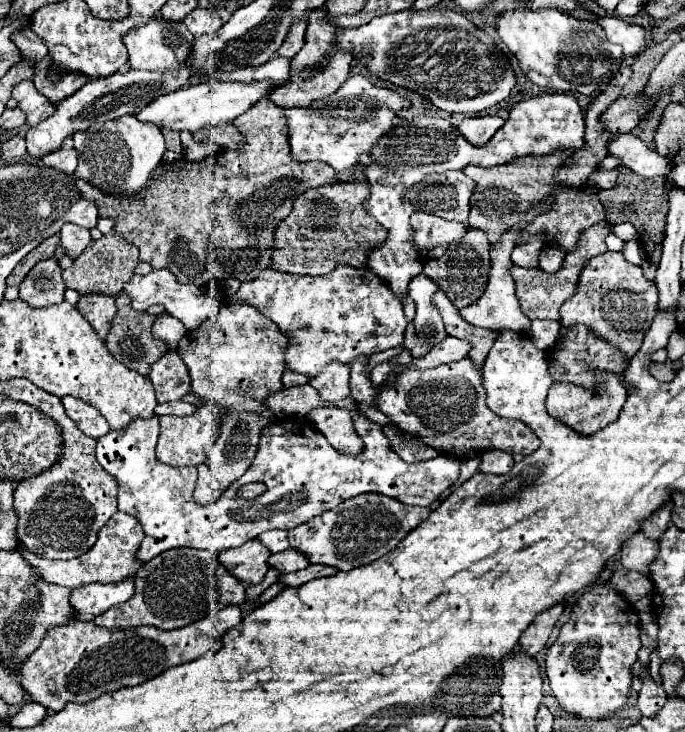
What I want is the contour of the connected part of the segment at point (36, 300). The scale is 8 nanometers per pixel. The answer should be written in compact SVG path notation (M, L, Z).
M56 259L40 261L20 283L20 299L32 307L48 307L64 299L62 269Z

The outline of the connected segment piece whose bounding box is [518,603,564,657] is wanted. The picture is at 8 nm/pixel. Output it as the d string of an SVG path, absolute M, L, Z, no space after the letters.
M558 603L558 605L550 607L548 611L540 613L540 615L530 623L530 627L520 635L520 641L518 641L520 651L522 651L524 655L536 657L536 655L546 647L546 643L548 643L548 639L550 639L550 633L552 633L552 629L554 629L558 617L562 615L562 611L564 611L564 605Z

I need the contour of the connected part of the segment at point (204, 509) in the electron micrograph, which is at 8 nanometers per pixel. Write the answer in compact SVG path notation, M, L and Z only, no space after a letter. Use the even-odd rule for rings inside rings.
M356 411L352 419L366 445L364 453L358 457L340 455L306 419L300 419L300 425L296 421L272 421L268 431L262 433L258 453L248 471L210 505L200 505L192 497L198 479L196 467L168 467L156 459L154 447L160 433L158 417L136 419L126 429L110 431L100 437L96 441L96 459L118 481L118 511L136 517L146 533L138 549L138 559L142 561L150 561L174 547L198 547L218 555L256 539L264 531L294 529L350 497L370 491L406 505L428 507L458 479L458 459L434 457L408 465L392 451L380 425L360 417ZM252 481L262 481L266 491L252 501L236 497L236 491Z

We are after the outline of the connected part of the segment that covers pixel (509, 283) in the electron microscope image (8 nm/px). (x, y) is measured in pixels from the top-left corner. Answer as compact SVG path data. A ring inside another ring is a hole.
M520 227L508 231L500 243L492 245L490 247L490 259L492 259L492 273L490 273L490 281L488 281L488 287L484 291L484 295L472 303L470 307L464 307L460 311L462 319L476 325L476 327L484 327L484 329L494 329L494 331L500 331L500 329L510 329L510 331L518 331L518 333L524 333L528 331L530 327L530 319L522 313L520 305L518 305L518 299L514 295L514 281L508 273L508 269L512 267L512 261L510 261L510 253L514 249L514 239L516 239L516 233L520 231Z

